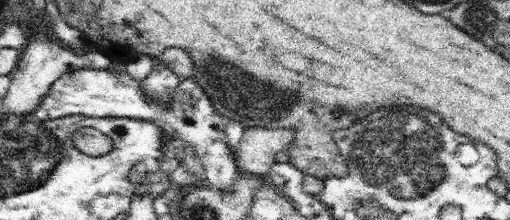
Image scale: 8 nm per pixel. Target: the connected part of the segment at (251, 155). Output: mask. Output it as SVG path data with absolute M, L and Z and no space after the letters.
M286 128L245 129L234 146L235 161L240 172L266 174L275 163L275 154L288 149L293 138L294 132Z

